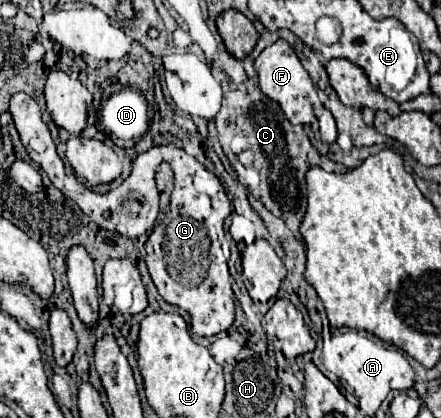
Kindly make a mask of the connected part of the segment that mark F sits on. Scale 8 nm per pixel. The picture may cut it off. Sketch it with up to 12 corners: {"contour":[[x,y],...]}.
{"contour":[[276,40],[256,58],[260,90],[292,124],[336,140],[294,48]]}

